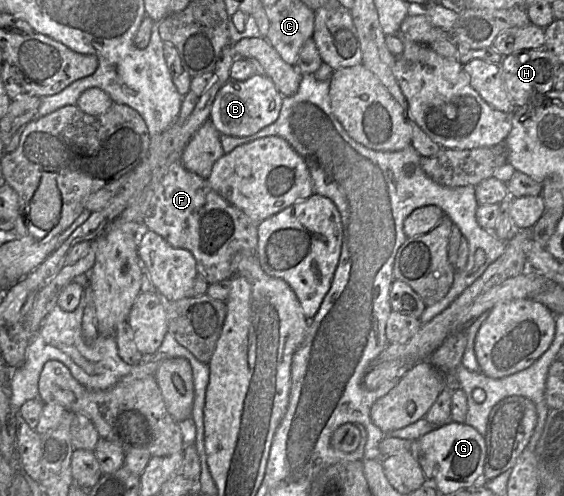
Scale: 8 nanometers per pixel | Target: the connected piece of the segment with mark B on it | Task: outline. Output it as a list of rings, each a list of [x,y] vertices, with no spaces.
[[[255,73],[242,81],[229,79],[216,94],[209,120],[221,134],[234,137],[249,136],[278,118],[283,97],[274,82],[264,74]]]

